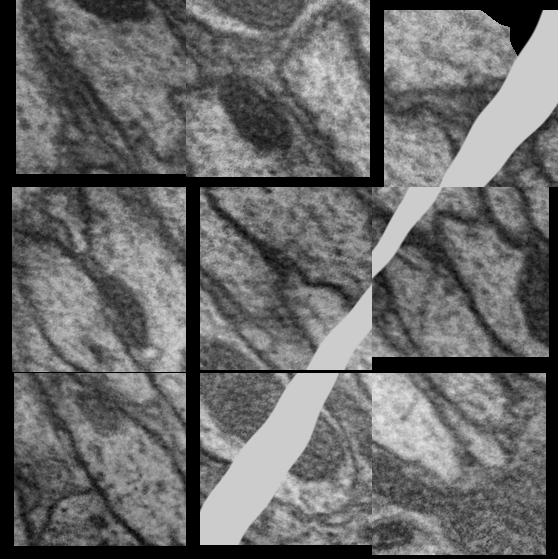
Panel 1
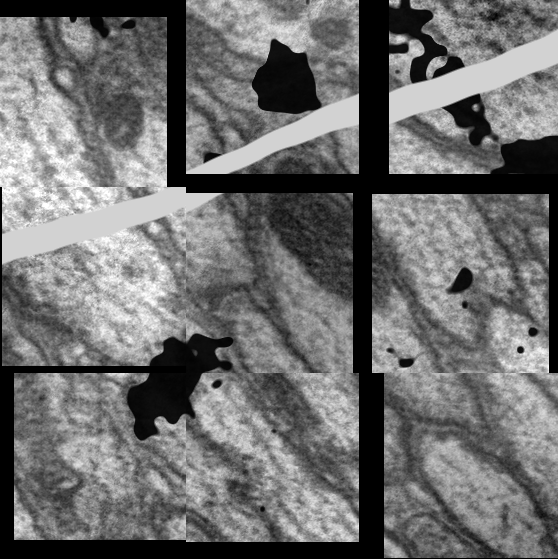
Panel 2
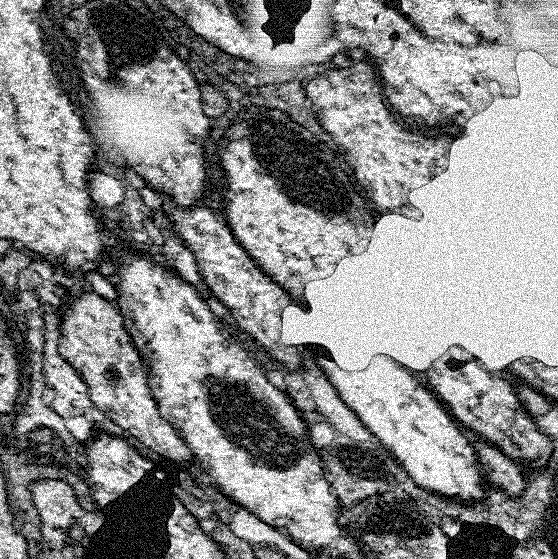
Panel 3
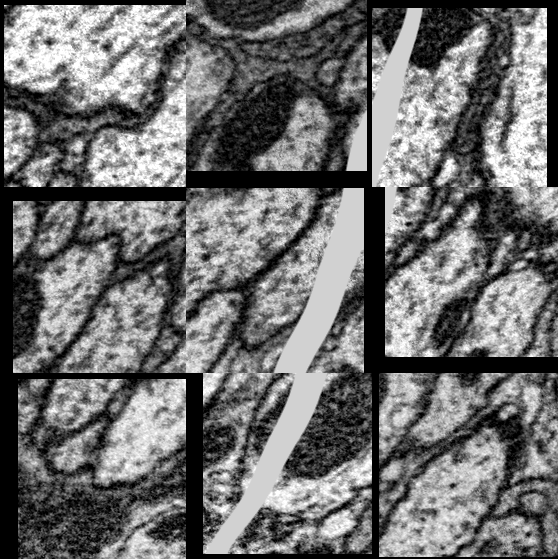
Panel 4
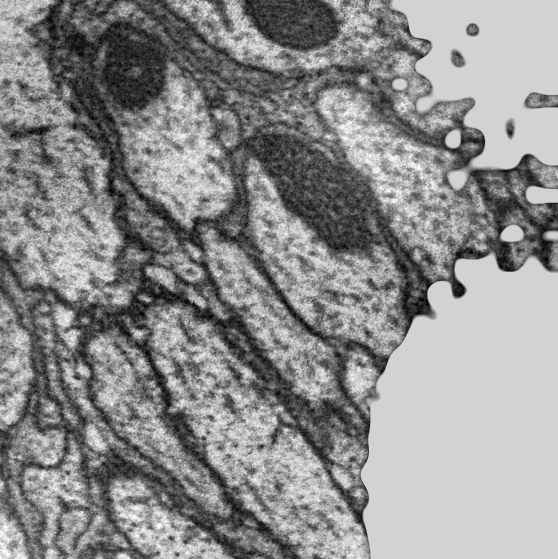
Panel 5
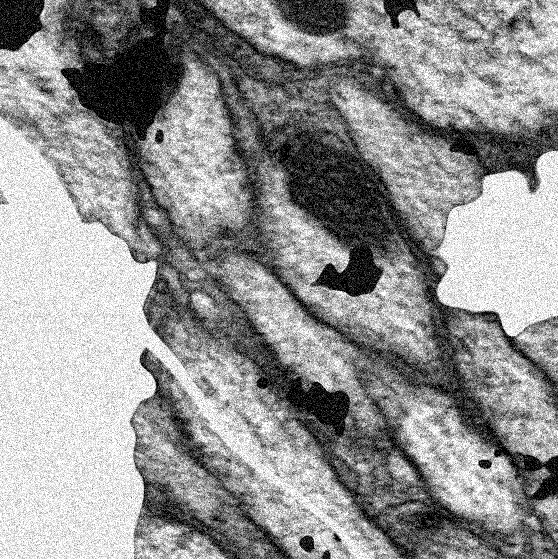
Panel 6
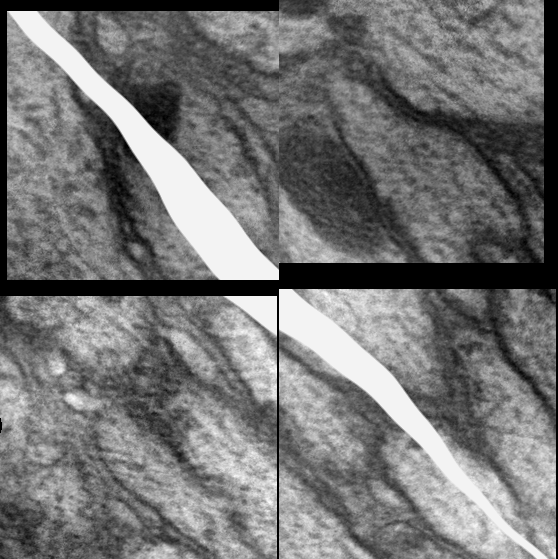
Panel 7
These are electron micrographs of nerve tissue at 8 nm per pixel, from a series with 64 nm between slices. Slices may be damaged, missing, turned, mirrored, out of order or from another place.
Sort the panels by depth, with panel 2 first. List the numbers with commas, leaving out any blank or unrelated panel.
2, 7, 6, 5, 3, 4, 1

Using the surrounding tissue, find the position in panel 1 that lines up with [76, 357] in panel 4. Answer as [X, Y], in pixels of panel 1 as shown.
[487, 348]

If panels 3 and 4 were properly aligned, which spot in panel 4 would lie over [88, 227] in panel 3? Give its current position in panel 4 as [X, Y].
[502, 220]

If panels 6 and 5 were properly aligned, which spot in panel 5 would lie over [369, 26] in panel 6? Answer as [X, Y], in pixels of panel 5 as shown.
[356, 37]

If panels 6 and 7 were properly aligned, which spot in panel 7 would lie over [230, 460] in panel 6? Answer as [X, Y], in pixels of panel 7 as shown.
[222, 481]

